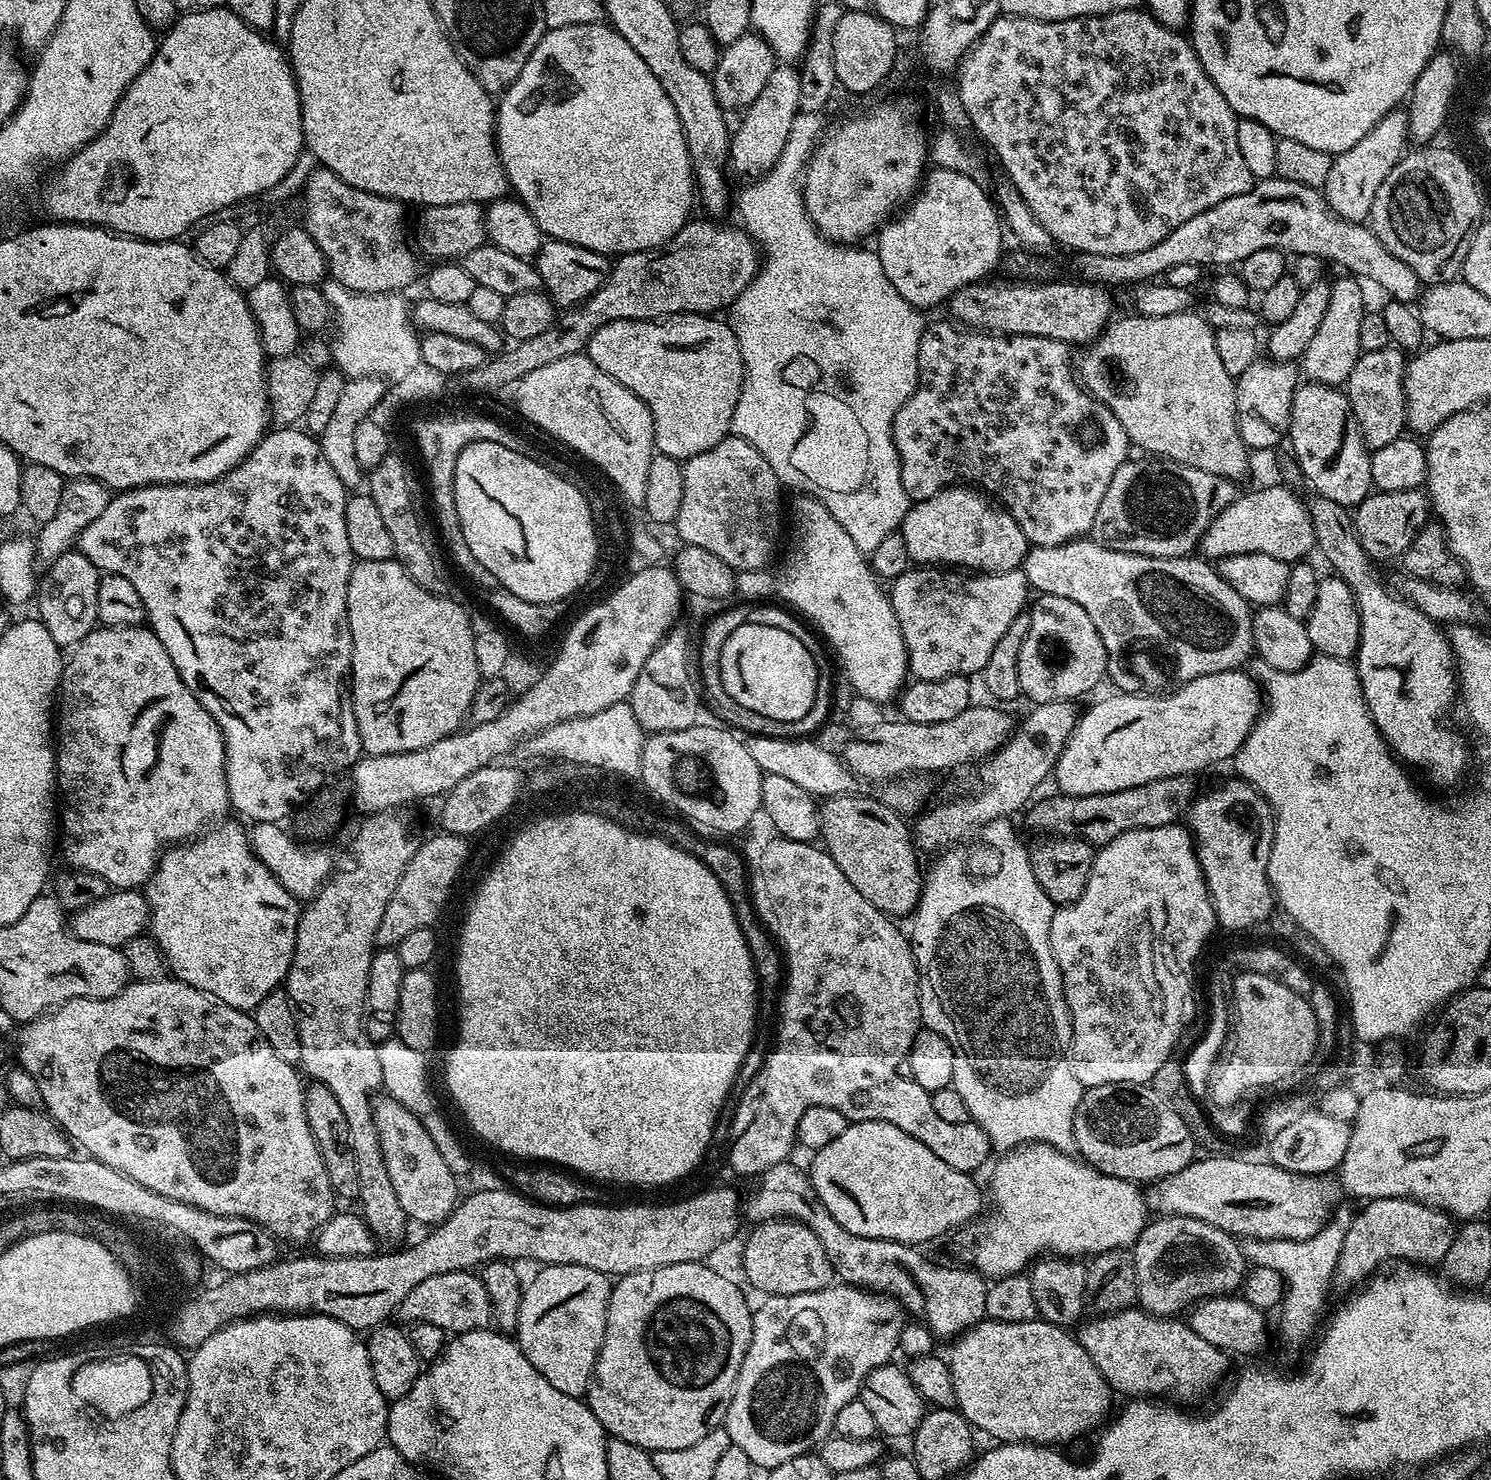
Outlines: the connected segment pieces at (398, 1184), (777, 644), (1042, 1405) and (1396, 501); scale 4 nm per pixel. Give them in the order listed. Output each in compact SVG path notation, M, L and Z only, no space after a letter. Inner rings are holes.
M380 1095L373 1099L372 1113L374 1126L378 1130L378 1146L382 1146L382 1158L386 1162L386 1171L390 1173L394 1194L409 1221L416 1223L417 1220L427 1226L442 1224L461 1199L462 1191L456 1185L458 1177L447 1166L446 1158L438 1152L423 1119L394 1097Z
M743 624L729 632L718 661L720 684L739 708L754 710L779 722L802 718L814 706L819 670L798 638L773 626Z
M985 1318L955 1337L953 1344L956 1345L946 1359L954 1382L956 1408L977 1433L985 1432L993 1436L993 1441L1005 1444L1060 1446L1063 1440L1072 1440L1079 1432L1099 1429L1109 1419L1114 1393L1106 1378L1098 1374L1098 1366L1094 1366L1090 1354L1086 1354L1079 1339L1070 1333L1039 1318L1030 1322L998 1322Z
M1394 490L1393 492L1373 491L1351 513L1352 525L1366 550L1369 560L1396 560L1403 557L1404 551L1414 542L1418 530L1422 530L1430 520L1430 505L1427 491Z

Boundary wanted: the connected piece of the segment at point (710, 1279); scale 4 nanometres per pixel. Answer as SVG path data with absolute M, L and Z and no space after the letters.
M686 1262L674 1266L647 1268L641 1272L629 1272L613 1283L606 1314L606 1330L596 1359L594 1379L586 1397L588 1409L592 1411L594 1418L598 1418L598 1422L609 1437L630 1442L651 1453L662 1450L686 1450L686 1446L694 1446L694 1442L706 1438L710 1430L723 1425L730 1406L730 1398L734 1394L734 1382L738 1382L738 1370L742 1370L742 1358L746 1358L746 1350L750 1346L753 1309L748 1308L748 1300L744 1297L743 1290L730 1277L723 1276L722 1273L707 1268L708 1266L704 1262Z

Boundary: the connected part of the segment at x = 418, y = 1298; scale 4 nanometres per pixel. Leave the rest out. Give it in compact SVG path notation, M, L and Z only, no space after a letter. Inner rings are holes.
M475 1271L447 1272L434 1274L434 1278L426 1278L426 1282L418 1282L406 1298L402 1298L398 1316L412 1324L430 1323L441 1327L445 1334L459 1334L488 1328L493 1323L490 1296L481 1277Z

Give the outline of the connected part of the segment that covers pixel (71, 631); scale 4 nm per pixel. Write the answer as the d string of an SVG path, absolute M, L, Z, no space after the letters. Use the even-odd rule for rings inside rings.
M69 550L47 565L48 573L43 573L42 583L38 588L38 618L50 630L50 638L59 644L61 649L68 650L79 644L86 634L97 627L98 621L98 582L101 571L78 550Z

